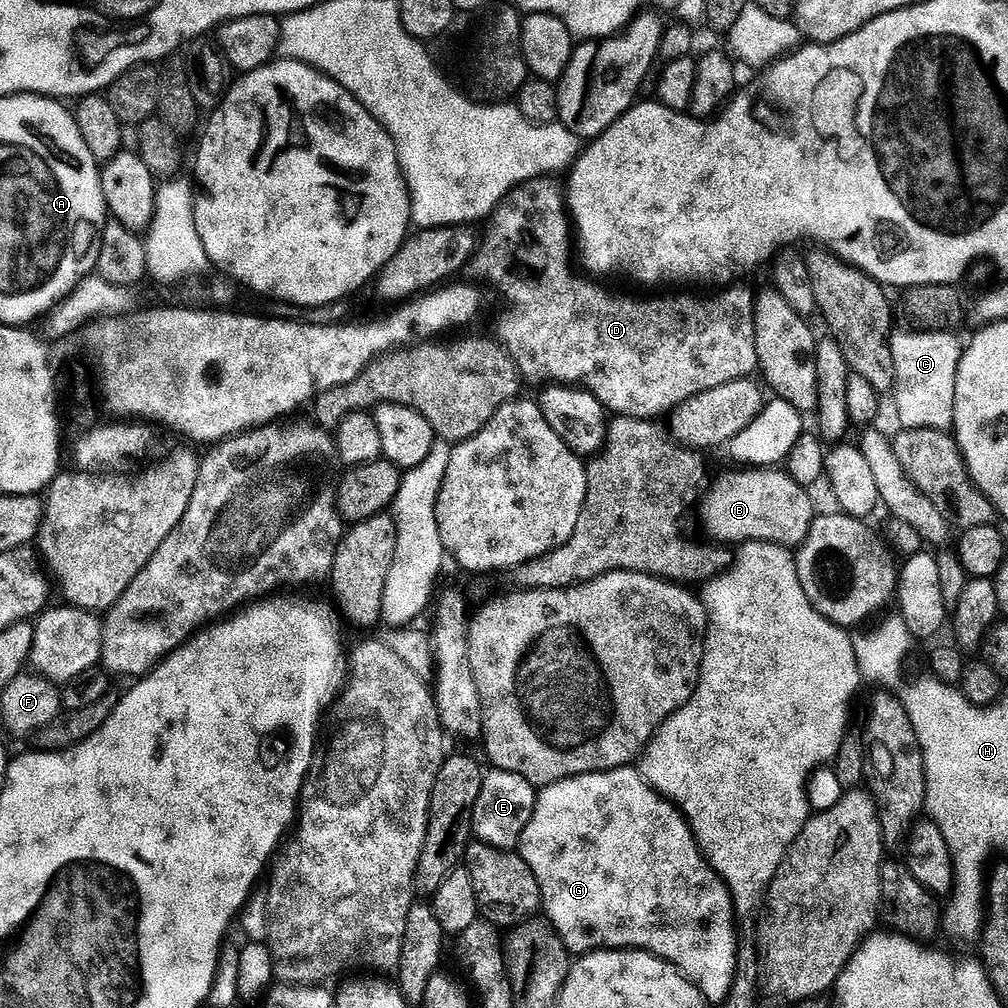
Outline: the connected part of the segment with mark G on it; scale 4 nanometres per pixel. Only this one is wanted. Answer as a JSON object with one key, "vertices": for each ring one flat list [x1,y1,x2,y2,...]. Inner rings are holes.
{"vertices":[[635,767,582,774,539,789,530,822,520,835,518,855,536,879,547,923,552,925,569,953,587,954,605,948,651,952,672,965,709,1005,723,1005,733,995,732,983,736,980,734,897,724,885,724,879,700,853,679,808,648,787]]}

